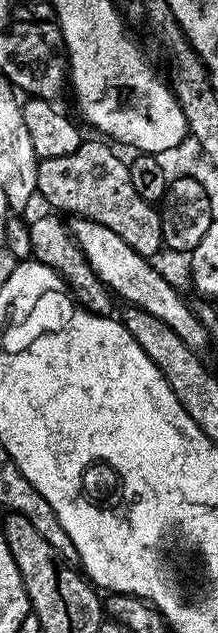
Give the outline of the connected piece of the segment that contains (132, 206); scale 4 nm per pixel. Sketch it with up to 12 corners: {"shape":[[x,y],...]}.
{"shape":[[84,141],[39,160],[36,195],[53,212],[106,225],[151,260],[159,210],[128,163]]}

